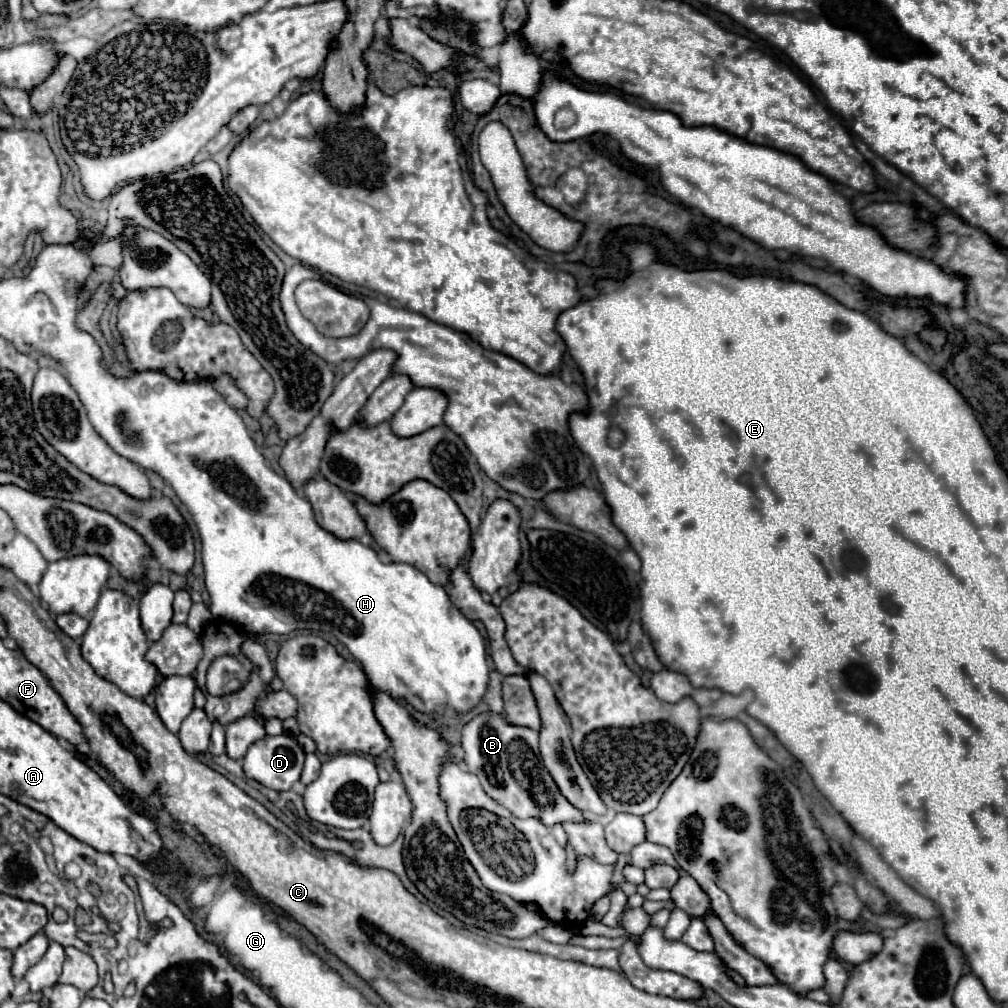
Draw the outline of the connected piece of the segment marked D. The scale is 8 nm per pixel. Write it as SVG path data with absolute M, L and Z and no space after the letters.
M280 734L280 736L266 736L258 742L254 742L242 762L242 768L246 772L248 778L272 788L272 790L290 790L294 786L294 782L298 782L302 766L304 766L304 750L298 744L296 738L288 736L288 734Z

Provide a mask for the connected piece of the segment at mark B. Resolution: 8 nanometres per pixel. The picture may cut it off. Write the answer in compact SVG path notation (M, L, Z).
M482 712L462 728L464 762L472 774L480 778L488 796L506 806L516 818L538 818L542 824L562 824L582 820L576 810L558 790L548 770L542 766L538 752L538 732L526 726L514 726L502 714Z

